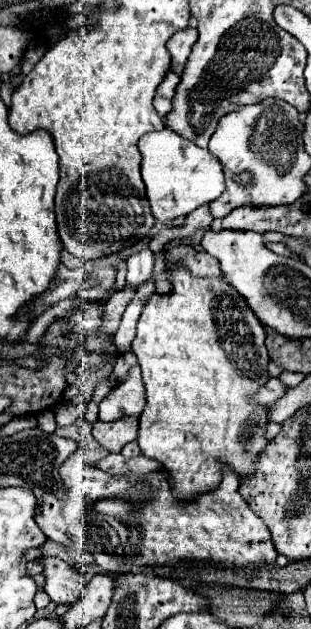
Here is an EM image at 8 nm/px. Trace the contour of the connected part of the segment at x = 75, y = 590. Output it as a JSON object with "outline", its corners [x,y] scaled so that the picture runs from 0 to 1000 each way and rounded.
{"outline":[[[125,886],[138,898],[138,917],[145,930],[138,940],[164,949],[177,959],[228,959],[241,962],[248,955],[267,952],[273,946],[273,924],[267,914],[235,905],[222,895],[183,889],[183,886]]]}

